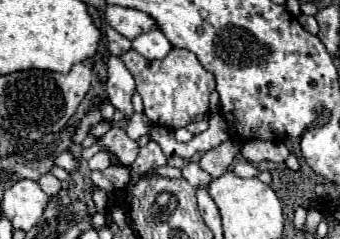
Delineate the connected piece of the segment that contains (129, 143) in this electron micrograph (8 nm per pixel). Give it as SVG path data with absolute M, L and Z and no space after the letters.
M113 126L105 136L99 138L99 142L95 146L83 150L83 160L89 160L99 150L111 150L123 166L131 166L135 162L135 158L137 158L139 146L137 146L135 140L131 140L125 134L125 130L119 128L119 126Z

